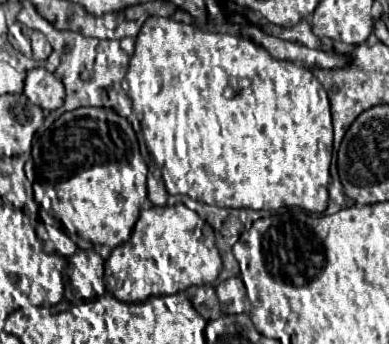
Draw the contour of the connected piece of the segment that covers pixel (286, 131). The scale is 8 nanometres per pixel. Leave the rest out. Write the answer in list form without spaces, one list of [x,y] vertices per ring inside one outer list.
[[[150,16],[136,36],[136,50],[130,58],[128,74],[122,83],[124,91],[132,101],[133,111],[138,114],[142,124],[144,142],[154,158],[154,162],[166,172],[162,172],[165,188],[170,195],[186,195],[192,200],[212,204],[212,196],[216,206],[220,208],[252,208],[252,210],[278,210],[282,206],[298,206],[308,212],[322,214],[328,205],[328,182],[330,182],[330,158],[332,158],[332,120],[330,120],[330,104],[326,90],[316,80],[310,68],[304,64],[276,60],[268,54],[260,44],[232,34],[208,32],[198,24],[184,24],[172,18]]]

